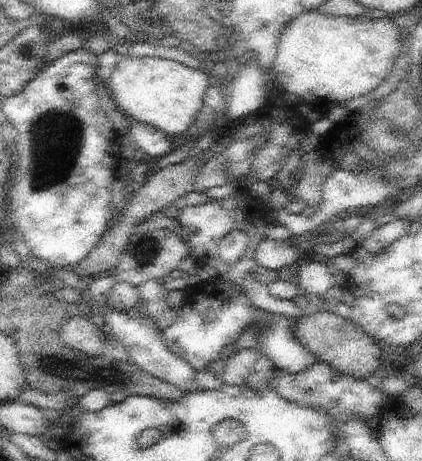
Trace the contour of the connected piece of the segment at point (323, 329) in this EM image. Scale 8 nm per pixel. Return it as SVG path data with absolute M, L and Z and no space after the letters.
M321 310L317 314L305 316L295 322L297 340L315 355L318 361L328 364L342 375L356 379L368 379L379 374L381 367L381 349L364 330L360 329L351 319L345 320L334 311Z

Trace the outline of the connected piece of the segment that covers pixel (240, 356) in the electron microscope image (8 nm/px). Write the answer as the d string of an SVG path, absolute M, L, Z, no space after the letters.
M242 349L228 358L220 358L218 376L224 383L242 385L247 382L247 377L254 371L254 364L261 356L255 349Z

